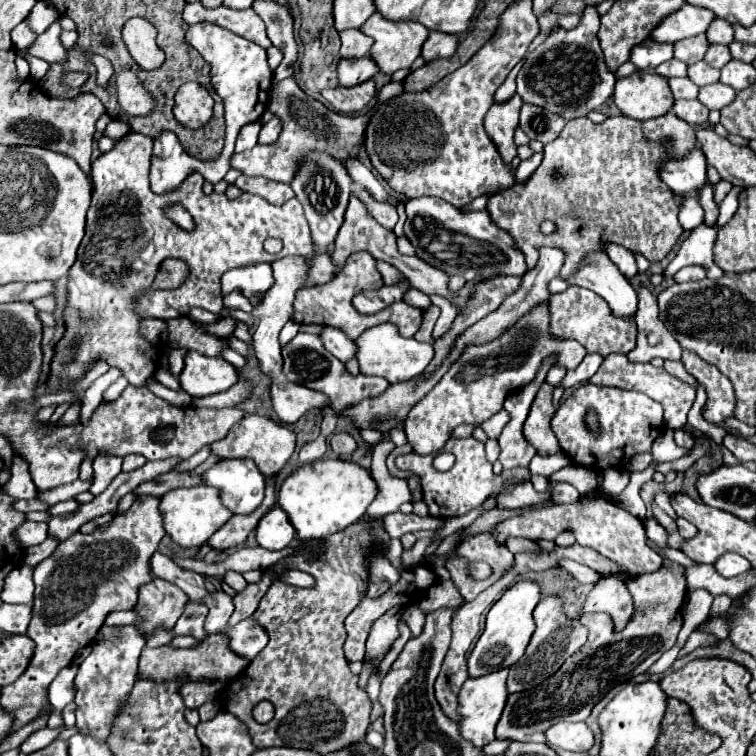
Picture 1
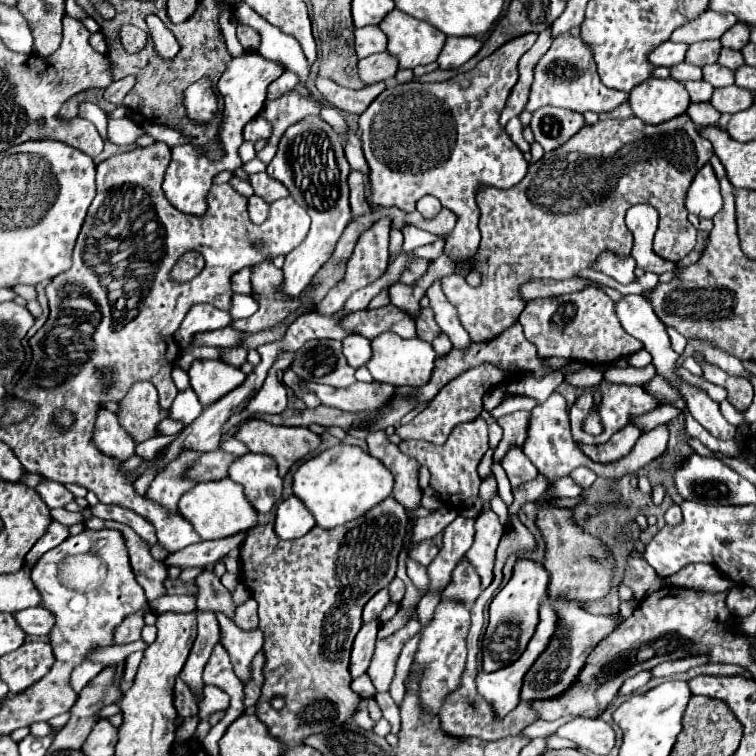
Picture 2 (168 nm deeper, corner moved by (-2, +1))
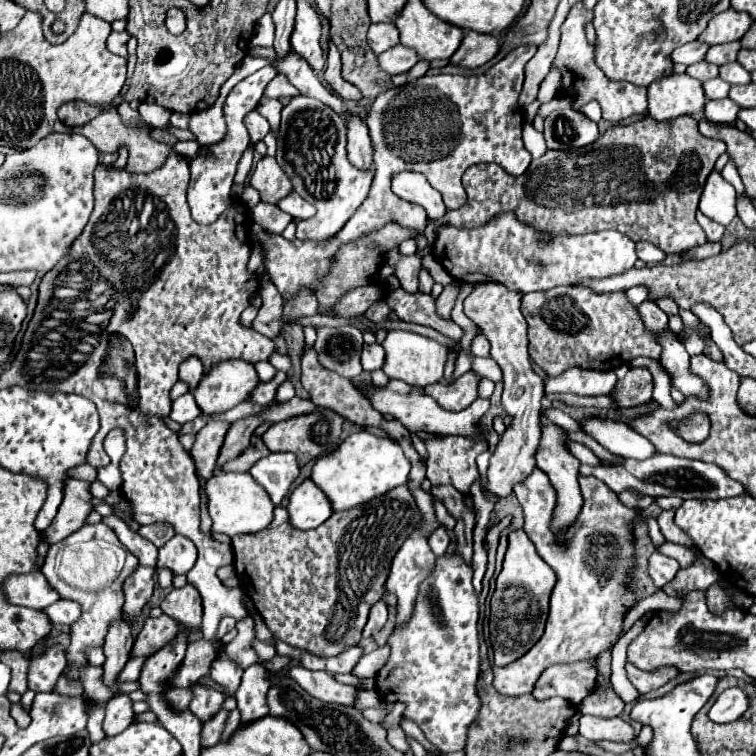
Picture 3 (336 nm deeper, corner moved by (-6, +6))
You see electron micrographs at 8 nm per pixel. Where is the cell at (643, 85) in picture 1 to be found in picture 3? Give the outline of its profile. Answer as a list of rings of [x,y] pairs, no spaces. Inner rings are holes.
[[[672,73],[648,87],[648,115],[656,121],[670,121],[680,115],[702,113],[706,95],[702,83],[690,75]]]

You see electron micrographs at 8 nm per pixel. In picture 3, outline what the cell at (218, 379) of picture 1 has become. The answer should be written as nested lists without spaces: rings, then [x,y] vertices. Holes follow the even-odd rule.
[[[222,361],[222,365],[214,365],[214,369],[202,377],[194,397],[204,415],[216,415],[248,401],[256,385],[258,375],[254,365],[248,361]]]

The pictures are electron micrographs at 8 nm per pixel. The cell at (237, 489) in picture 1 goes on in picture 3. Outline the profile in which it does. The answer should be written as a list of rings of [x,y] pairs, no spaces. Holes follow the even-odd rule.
[[[270,453],[250,469],[250,475],[270,493],[272,503],[280,505],[300,475],[300,467],[294,453]]]

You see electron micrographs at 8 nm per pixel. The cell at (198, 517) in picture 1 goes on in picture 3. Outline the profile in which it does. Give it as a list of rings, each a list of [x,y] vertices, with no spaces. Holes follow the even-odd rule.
[[[218,471],[214,477],[208,479],[206,483],[206,493],[208,493],[208,513],[214,521],[212,529],[216,533],[224,533],[228,537],[234,535],[244,535],[244,533],[258,533],[266,529],[272,521],[272,511],[274,505],[270,501],[270,495],[262,485],[254,481],[250,473],[224,473]]]

